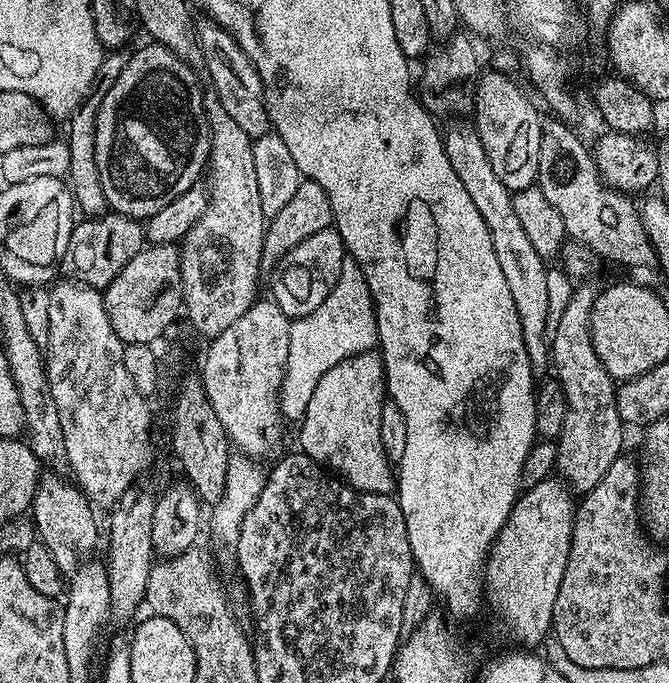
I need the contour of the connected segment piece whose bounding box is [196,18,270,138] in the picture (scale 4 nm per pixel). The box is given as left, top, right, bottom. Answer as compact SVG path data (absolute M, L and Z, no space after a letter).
M204 18L196 25L198 42L202 46L204 55L204 68L208 72L208 80L211 91L215 92L216 97L222 102L226 114L246 130L246 134L253 138L264 136L270 132L270 121L268 118L268 108L264 105L264 87L262 78L250 62L250 58L238 46L238 42L229 32L217 24L211 18Z

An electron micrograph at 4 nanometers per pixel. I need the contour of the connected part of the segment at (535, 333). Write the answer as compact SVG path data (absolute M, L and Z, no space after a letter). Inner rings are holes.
M452 122L443 133L446 158L450 158L450 166L454 166L454 174L462 178L462 186L466 186L466 194L470 194L470 202L478 206L478 214L482 214L482 222L486 222L486 230L490 230L490 242L494 245L494 255L498 257L498 266L502 266L502 274L506 278L510 295L514 298L514 310L518 310L518 322L522 322L522 342L526 346L526 354L530 358L533 369L540 370L550 360L550 329L548 314L550 301L546 286L546 274L549 265L534 250L530 237L522 231L518 214L514 210L512 193L502 186L502 178L494 174L494 166L490 166L490 158L486 158L486 146L482 146L482 138L476 132L475 123Z

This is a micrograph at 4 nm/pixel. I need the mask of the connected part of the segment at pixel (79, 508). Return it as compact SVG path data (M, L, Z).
M60 474L41 475L30 509L30 519L36 525L39 543L44 544L46 550L50 550L54 562L65 574L75 572L95 553L92 551L95 550L96 539L100 536L96 529L96 516L92 513L92 501L71 479L68 480L63 480Z

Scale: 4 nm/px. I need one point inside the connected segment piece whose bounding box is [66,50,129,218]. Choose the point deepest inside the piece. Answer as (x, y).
(86, 184)

